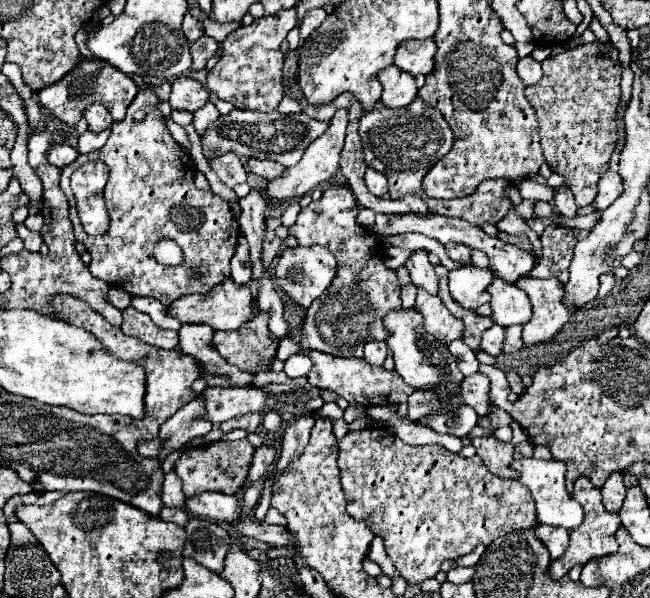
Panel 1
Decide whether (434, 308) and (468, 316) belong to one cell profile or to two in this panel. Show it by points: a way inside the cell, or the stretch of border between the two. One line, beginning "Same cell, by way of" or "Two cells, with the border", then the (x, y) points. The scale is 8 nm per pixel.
Two cells, with the border (437, 295), (443, 300), (446, 308), (465, 323), (462, 339)

